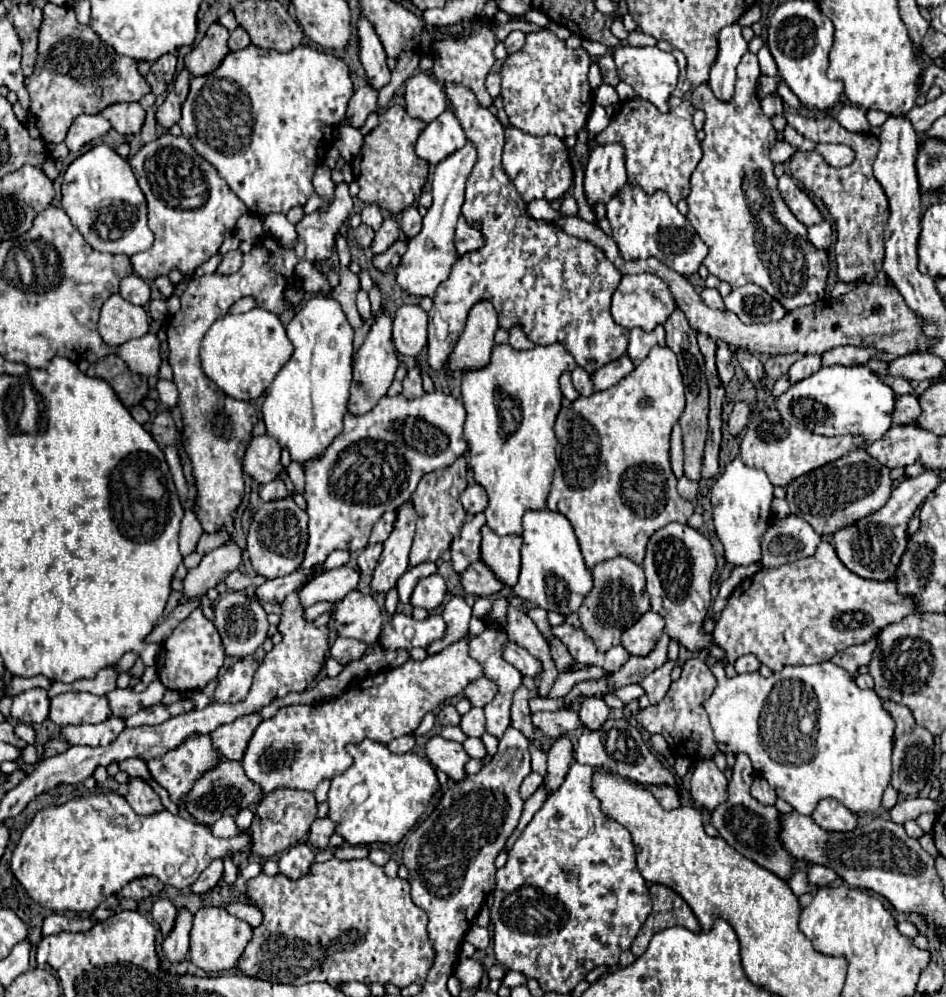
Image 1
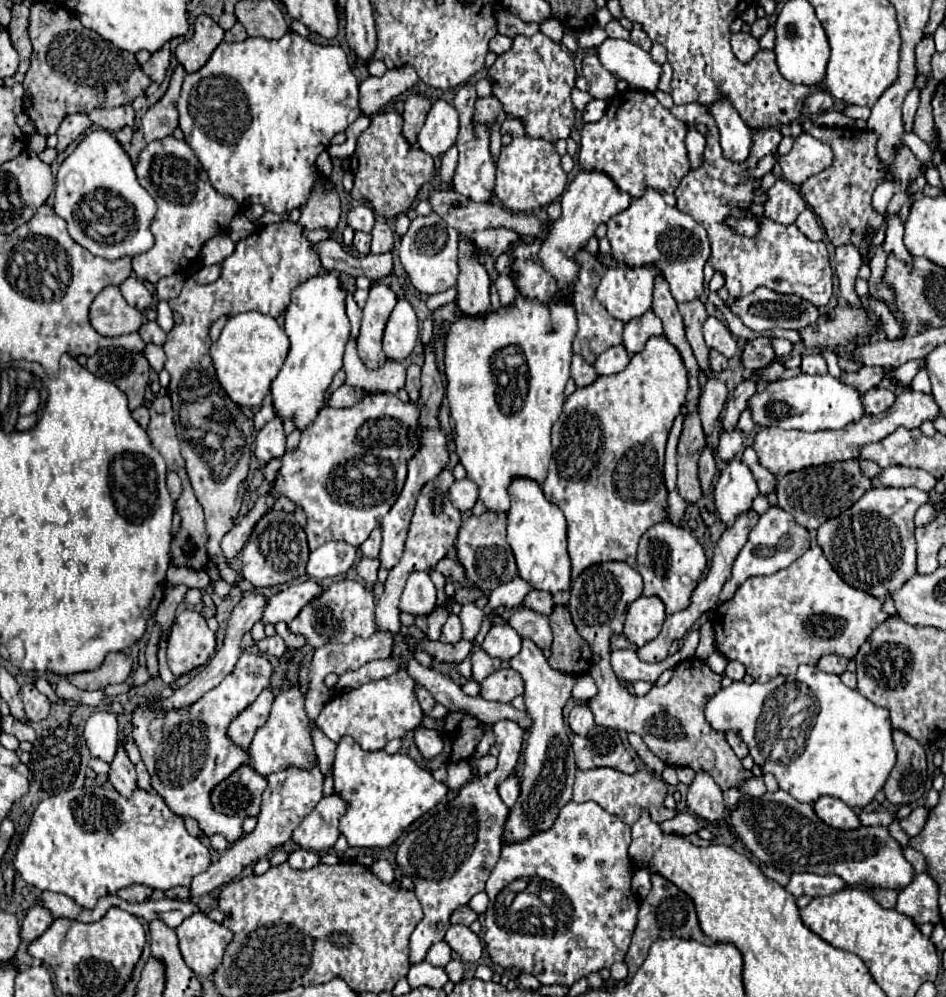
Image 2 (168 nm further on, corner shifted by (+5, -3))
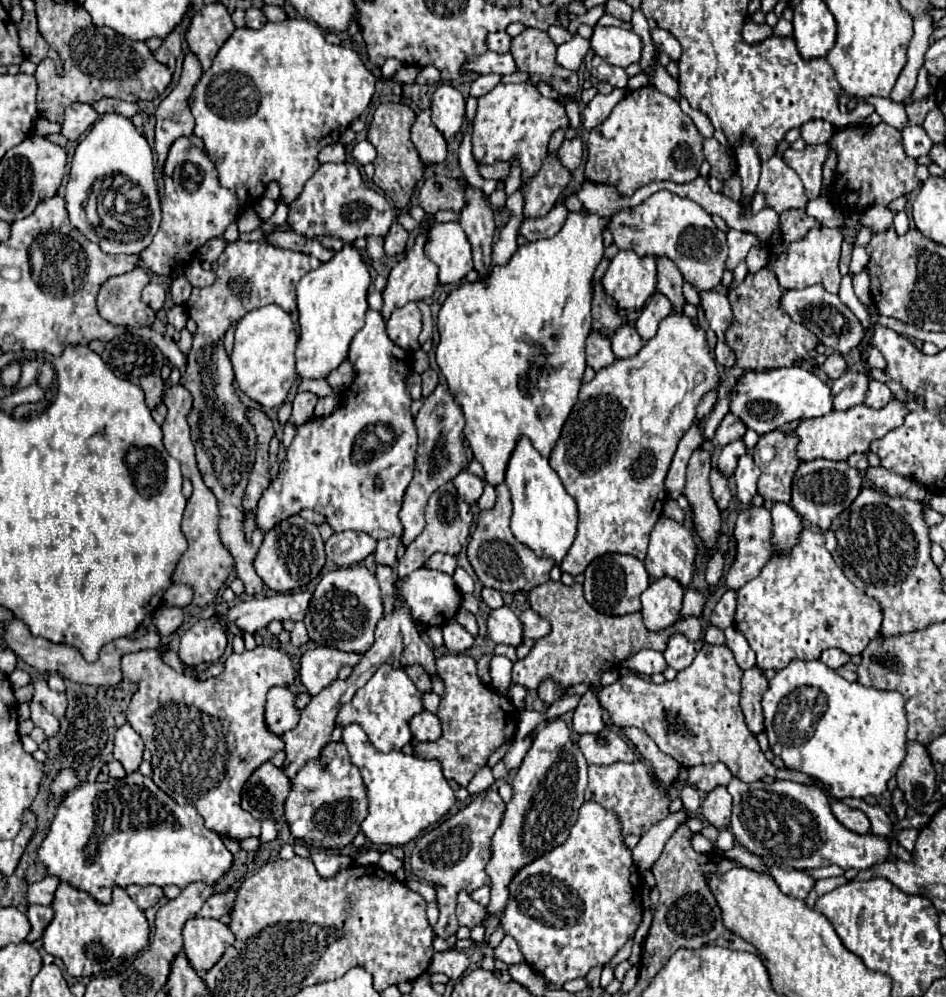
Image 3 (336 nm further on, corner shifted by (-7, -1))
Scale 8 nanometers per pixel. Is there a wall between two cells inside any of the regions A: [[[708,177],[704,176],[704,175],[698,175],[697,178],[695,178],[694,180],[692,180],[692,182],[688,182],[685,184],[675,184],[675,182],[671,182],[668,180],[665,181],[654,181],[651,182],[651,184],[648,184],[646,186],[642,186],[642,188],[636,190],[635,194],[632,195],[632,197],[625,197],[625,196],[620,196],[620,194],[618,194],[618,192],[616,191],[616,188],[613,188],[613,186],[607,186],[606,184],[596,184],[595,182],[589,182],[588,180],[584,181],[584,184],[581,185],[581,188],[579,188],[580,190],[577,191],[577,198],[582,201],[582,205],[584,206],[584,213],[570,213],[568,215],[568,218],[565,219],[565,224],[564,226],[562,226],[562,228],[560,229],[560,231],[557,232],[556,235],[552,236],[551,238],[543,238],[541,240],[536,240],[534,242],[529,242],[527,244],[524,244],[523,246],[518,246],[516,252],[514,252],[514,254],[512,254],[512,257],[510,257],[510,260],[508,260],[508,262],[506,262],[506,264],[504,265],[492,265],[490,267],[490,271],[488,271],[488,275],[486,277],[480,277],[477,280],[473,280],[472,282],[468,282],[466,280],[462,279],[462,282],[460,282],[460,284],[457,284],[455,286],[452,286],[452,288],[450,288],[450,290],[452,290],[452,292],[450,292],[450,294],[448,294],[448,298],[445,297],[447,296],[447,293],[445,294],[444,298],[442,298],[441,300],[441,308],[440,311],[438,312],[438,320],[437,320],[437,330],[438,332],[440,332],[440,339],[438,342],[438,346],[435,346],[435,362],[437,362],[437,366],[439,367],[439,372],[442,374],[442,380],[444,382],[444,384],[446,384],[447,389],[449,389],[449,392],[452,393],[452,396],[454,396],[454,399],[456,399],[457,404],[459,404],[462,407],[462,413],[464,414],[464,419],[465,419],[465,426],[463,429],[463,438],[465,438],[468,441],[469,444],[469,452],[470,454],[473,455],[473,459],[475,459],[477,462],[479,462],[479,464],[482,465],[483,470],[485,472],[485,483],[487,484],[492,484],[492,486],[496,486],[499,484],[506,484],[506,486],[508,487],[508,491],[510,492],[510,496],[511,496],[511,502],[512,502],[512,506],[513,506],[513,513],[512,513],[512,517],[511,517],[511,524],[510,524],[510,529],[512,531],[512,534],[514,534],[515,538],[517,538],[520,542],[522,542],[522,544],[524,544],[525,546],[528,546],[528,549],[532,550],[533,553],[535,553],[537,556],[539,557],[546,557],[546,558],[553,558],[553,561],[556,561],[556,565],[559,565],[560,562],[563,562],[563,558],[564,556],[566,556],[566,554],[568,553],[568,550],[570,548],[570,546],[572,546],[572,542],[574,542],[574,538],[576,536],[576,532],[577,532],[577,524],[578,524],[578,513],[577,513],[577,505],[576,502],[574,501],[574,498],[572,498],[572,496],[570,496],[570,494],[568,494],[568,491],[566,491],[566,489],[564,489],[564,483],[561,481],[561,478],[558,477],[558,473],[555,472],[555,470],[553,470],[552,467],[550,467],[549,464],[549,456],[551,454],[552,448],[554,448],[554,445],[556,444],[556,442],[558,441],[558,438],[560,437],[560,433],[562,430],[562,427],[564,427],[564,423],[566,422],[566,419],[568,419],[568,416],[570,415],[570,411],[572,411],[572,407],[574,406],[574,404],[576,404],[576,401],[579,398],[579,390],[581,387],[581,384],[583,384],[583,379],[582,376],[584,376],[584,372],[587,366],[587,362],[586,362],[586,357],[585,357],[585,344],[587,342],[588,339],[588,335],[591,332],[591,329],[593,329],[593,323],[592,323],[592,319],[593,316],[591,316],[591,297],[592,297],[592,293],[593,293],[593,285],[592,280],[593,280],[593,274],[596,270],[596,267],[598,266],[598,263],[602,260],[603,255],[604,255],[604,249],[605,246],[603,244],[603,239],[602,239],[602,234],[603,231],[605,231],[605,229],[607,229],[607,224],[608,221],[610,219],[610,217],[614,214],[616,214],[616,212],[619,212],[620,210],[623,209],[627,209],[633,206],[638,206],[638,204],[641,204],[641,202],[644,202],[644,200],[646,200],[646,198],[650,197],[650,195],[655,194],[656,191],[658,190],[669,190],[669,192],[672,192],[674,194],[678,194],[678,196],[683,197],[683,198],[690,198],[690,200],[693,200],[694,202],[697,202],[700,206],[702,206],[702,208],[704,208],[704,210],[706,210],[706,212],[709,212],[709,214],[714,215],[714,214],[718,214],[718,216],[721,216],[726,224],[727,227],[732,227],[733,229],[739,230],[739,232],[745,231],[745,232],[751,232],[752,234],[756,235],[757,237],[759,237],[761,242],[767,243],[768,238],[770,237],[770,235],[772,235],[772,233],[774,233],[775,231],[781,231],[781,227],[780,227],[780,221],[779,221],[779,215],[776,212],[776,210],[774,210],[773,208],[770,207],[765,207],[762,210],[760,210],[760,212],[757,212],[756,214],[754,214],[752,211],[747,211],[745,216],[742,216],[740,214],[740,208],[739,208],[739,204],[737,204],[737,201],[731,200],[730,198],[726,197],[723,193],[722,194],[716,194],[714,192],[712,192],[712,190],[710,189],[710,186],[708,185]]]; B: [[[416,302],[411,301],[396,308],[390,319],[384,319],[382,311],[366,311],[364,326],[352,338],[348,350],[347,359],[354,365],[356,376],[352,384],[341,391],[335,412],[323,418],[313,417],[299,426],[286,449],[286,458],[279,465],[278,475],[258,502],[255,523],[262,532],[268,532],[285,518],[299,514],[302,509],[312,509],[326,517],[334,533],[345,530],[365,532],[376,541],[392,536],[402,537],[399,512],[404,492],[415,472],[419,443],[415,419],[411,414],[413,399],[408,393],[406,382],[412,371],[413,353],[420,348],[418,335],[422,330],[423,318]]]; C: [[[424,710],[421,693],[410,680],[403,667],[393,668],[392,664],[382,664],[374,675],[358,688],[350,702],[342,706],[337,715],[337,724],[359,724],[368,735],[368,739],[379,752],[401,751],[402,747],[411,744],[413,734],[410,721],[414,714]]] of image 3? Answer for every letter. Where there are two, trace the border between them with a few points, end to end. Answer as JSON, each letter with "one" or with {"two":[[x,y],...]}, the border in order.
{"A":{"two":[[548,457],[544,456],[525,436],[522,436],[515,443],[507,460],[503,482]]},"B":{"two":[[387,319],[385,322],[385,332],[396,344],[412,353]]},"C":"one"}

